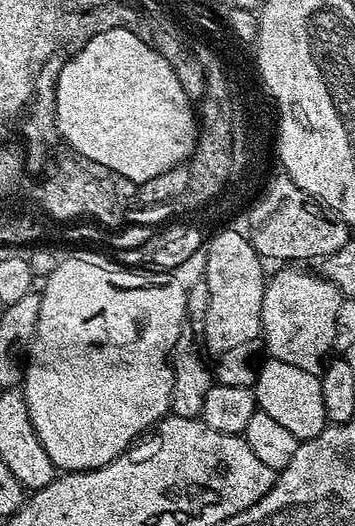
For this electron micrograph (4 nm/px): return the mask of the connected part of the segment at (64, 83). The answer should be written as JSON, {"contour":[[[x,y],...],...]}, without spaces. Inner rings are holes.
{"contour":[[[113,29],[100,31],[97,37],[89,37],[81,50],[75,54],[73,60],[67,61],[59,73],[57,84],[57,124],[61,140],[70,144],[79,157],[87,157],[95,161],[96,165],[108,167],[113,173],[119,173],[128,183],[141,183],[162,172],[168,172],[171,166],[181,166],[194,151],[196,138],[196,113],[192,108],[186,109],[186,89],[178,85],[179,70],[172,69],[168,62],[154,50],[153,44],[138,45],[138,41],[128,29]]]}

